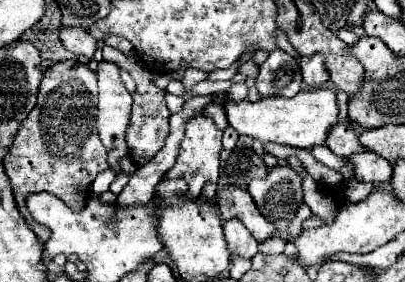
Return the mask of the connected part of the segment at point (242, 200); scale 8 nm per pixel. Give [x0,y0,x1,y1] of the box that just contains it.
[215,185,275,241]

